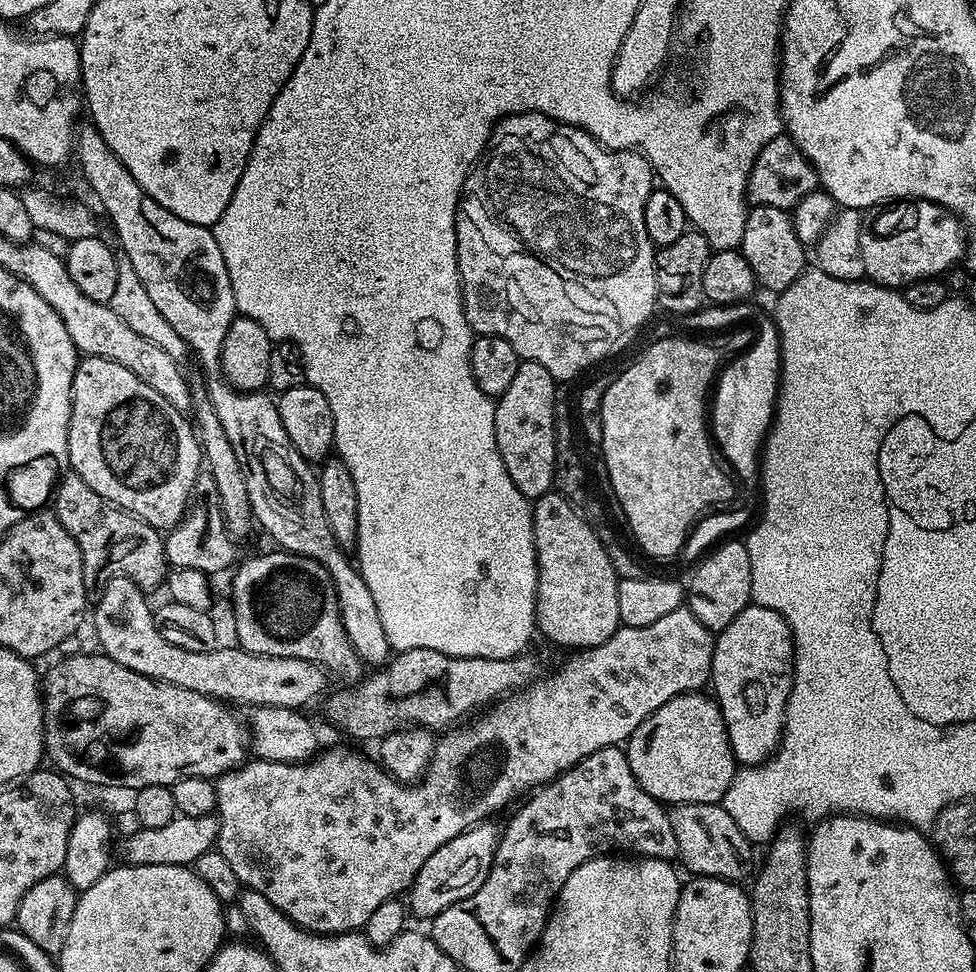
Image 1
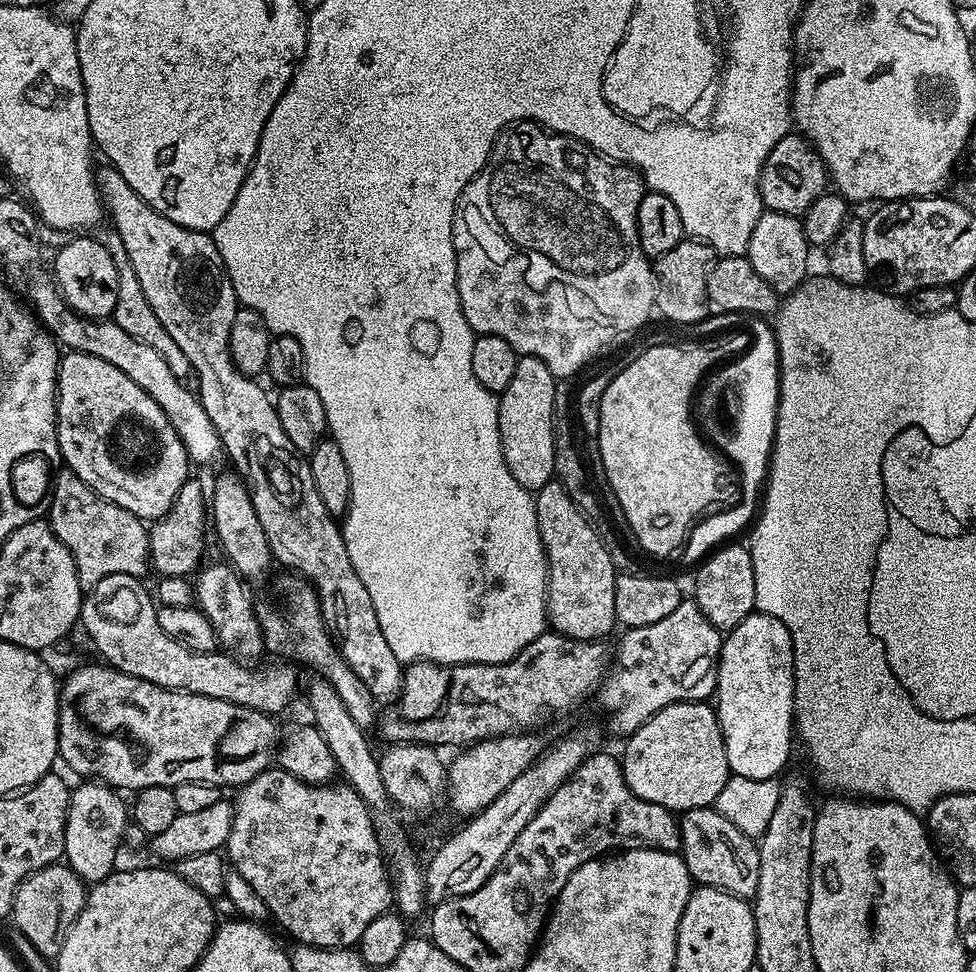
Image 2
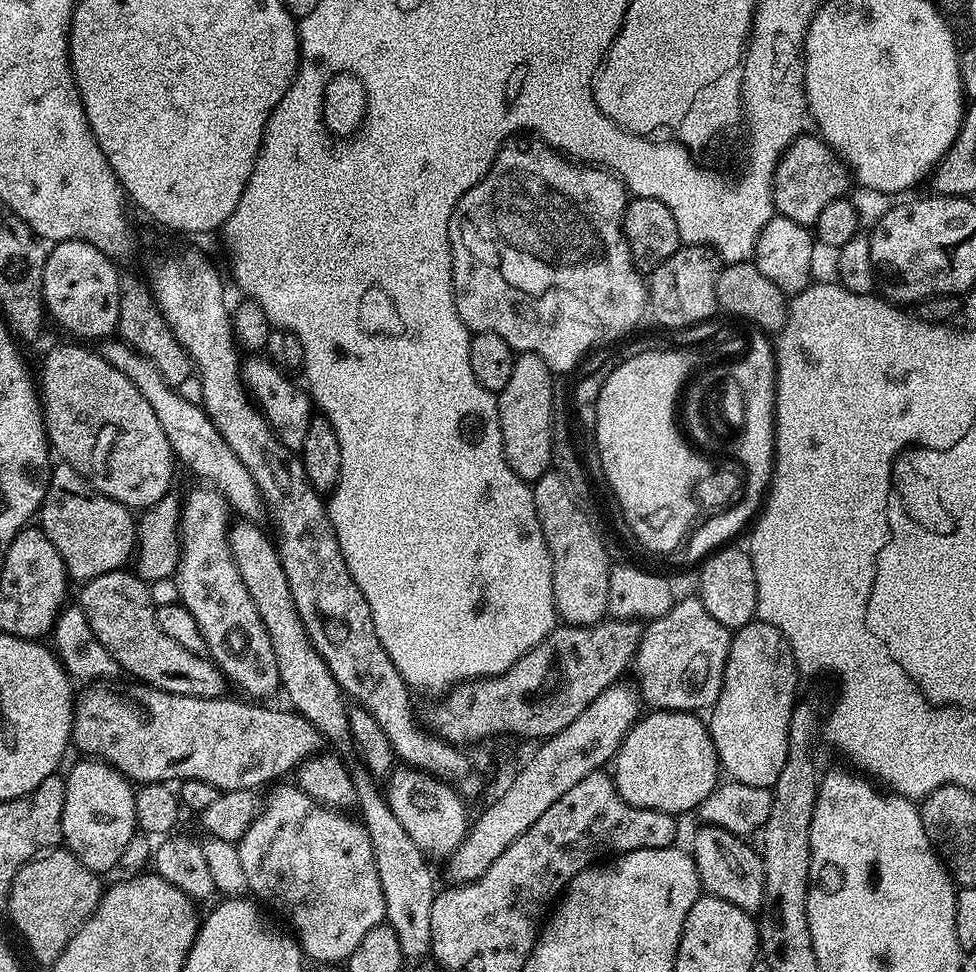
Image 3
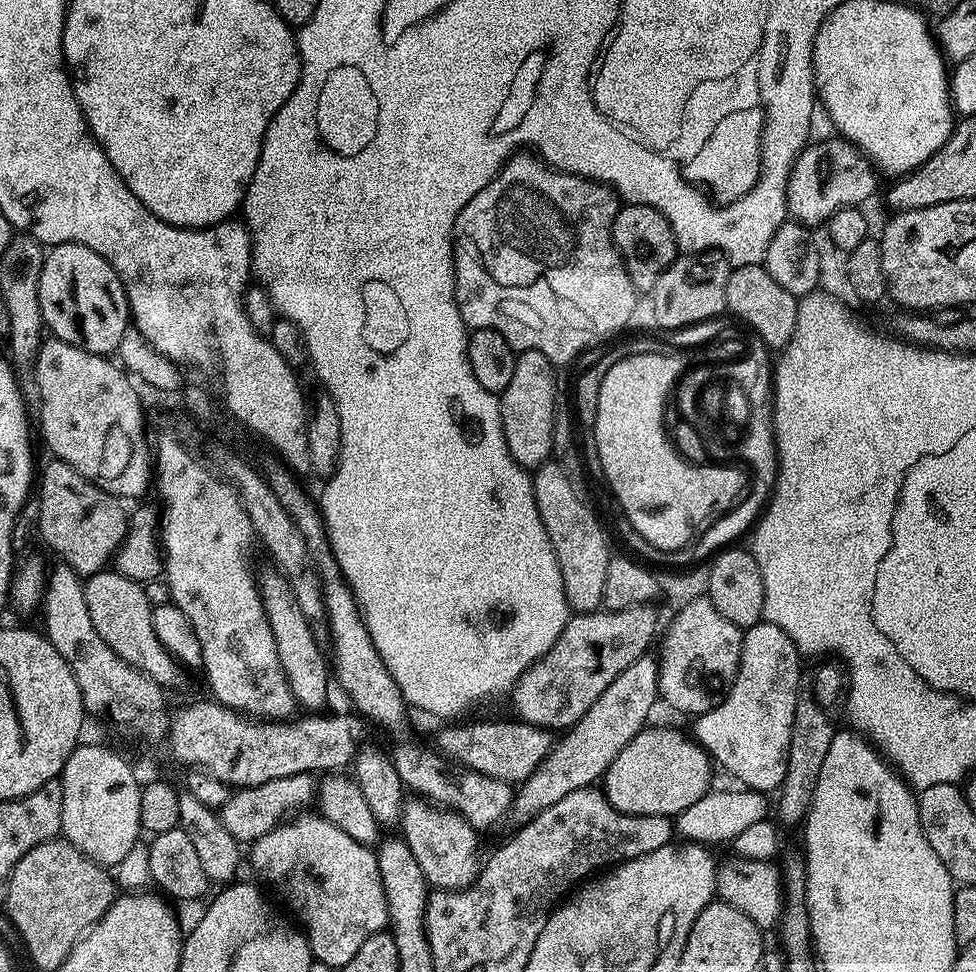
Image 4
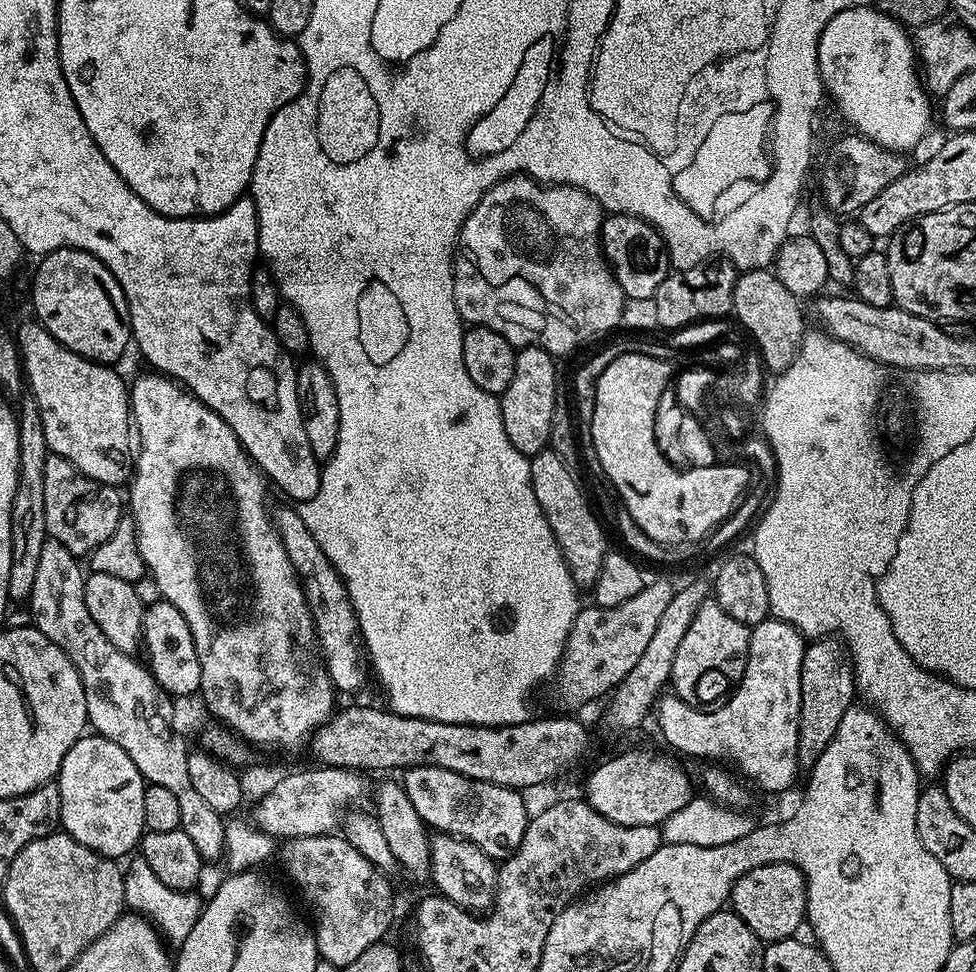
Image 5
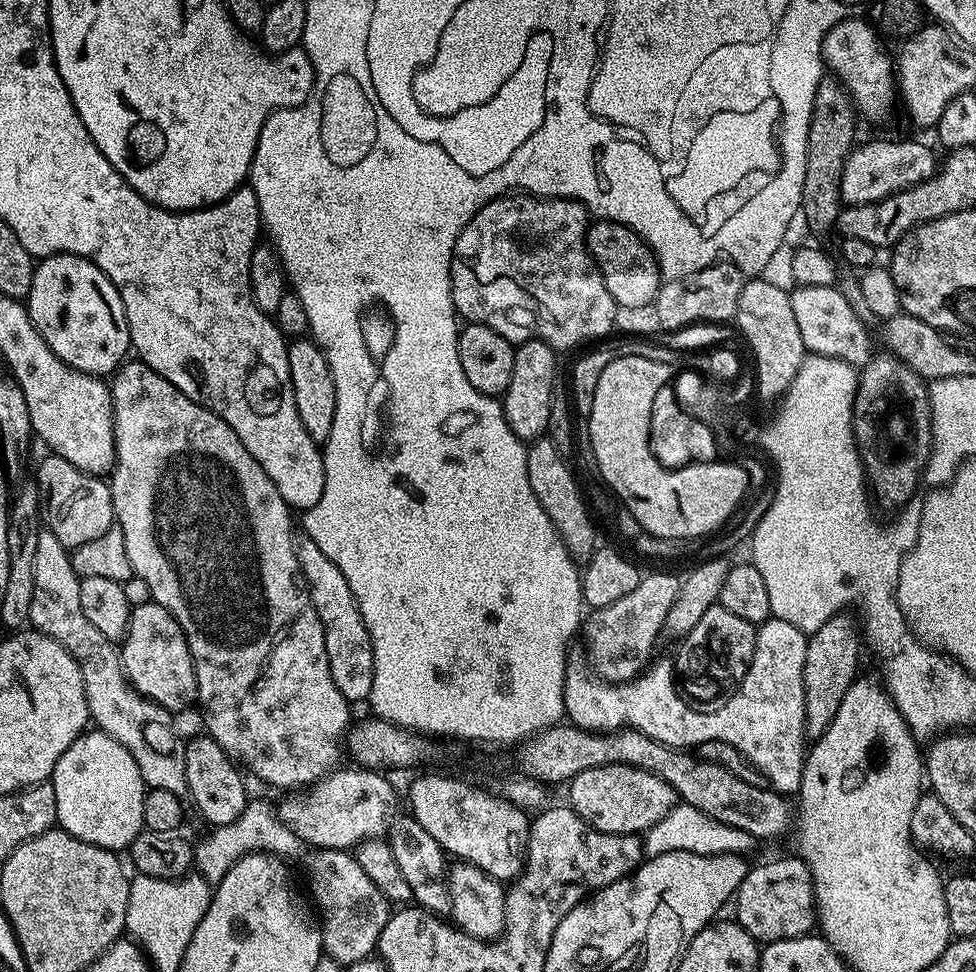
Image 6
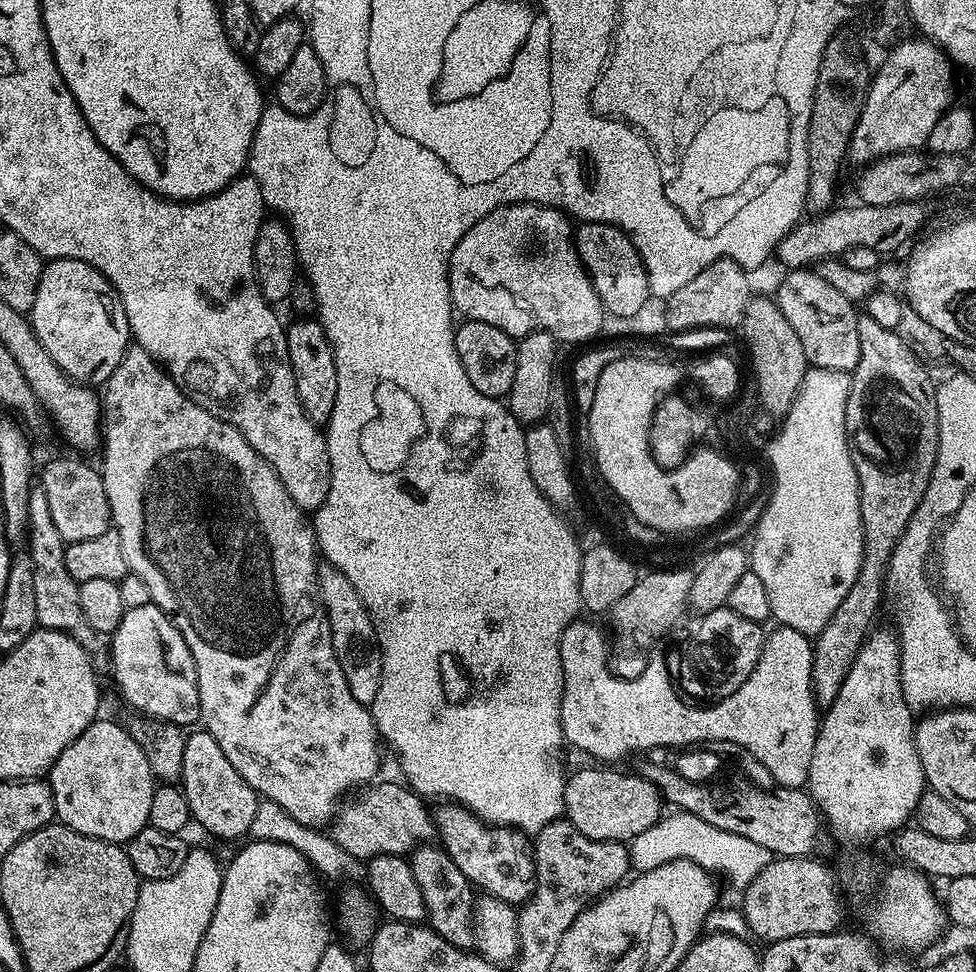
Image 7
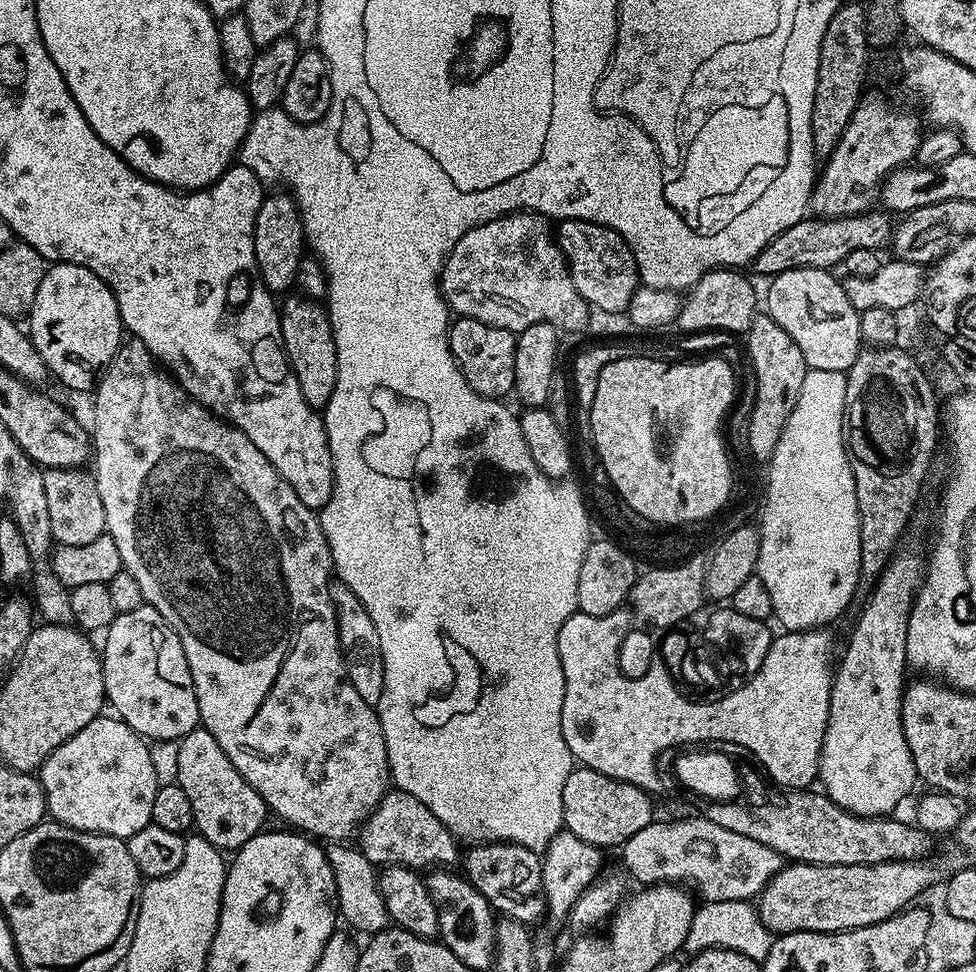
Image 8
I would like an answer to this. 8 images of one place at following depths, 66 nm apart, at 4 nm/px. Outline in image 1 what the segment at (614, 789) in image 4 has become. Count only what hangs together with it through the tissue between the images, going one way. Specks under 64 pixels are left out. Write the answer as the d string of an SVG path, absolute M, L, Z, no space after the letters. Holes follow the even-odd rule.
M703 691L687 692L666 702L642 726L634 730L634 734L626 741L626 751L630 770L636 781L654 799L665 806L673 804L719 804L723 801L730 782L736 777L738 765L736 755L728 741L728 731L720 713L720 706L711 695L704 696Z

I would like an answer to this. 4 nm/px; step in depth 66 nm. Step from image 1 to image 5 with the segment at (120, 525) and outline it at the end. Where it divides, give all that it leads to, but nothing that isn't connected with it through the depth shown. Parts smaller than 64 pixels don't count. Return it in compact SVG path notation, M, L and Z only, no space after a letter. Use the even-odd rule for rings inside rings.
M51 454L42 470L42 483L46 497L46 530L49 537L62 542L70 554L77 558L87 557L88 553L102 546L114 530L118 530L118 522L122 518L122 492L119 487L86 478L86 474L66 462L66 458Z

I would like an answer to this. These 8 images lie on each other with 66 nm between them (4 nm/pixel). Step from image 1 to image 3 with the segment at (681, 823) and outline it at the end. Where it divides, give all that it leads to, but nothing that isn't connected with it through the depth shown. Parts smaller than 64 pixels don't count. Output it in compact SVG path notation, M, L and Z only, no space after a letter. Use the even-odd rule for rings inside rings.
M704 824L692 836L690 851L696 869L700 875L700 887L709 896L717 896L734 906L738 906L743 912L756 914L763 909L764 899L764 857L748 845L749 841L742 836L735 836L730 830L722 830L713 824Z

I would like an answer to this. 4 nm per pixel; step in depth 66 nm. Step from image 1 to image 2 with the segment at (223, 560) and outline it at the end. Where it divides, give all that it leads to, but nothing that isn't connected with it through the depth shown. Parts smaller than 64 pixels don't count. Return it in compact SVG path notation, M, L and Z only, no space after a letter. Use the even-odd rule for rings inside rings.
M190 478L183 486L182 490L174 498L172 509L163 516L162 519L155 521L148 528L148 559L153 573L157 572L157 577L182 576L191 577L193 573L201 567L200 559L204 556L204 524L210 520L210 504L206 499L206 492L195 484L195 479Z

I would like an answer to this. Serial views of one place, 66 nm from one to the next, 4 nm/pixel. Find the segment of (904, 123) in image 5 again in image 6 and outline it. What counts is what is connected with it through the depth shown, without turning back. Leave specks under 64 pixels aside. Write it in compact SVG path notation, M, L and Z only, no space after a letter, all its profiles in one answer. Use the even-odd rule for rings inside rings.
M845 18L838 22L838 26L834 26L830 34L826 34L824 62L827 71L846 86L859 115L880 120L891 110L892 103L897 103L898 100L898 89L893 83L894 60L890 52L888 56L887 50L884 49L885 41L881 33L867 19L866 21L852 19Z

